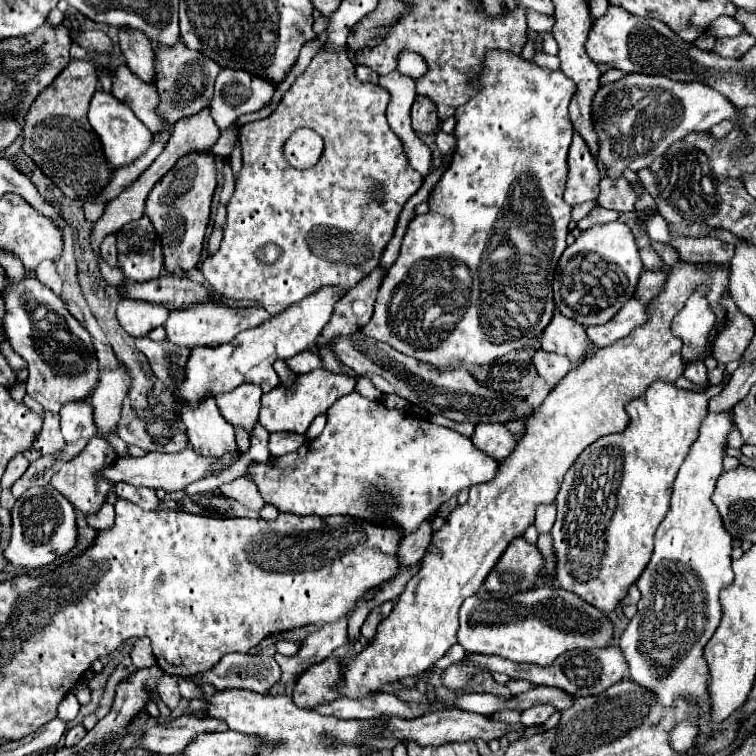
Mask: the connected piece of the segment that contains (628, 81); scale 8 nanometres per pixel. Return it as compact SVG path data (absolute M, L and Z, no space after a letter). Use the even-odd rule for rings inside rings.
M630 73L614 83L602 85L592 99L592 121L598 135L598 159L606 167L606 177L618 179L626 169L640 171L664 155L672 143L694 131L708 131L724 119L740 119L732 103L716 89L698 82L672 81L664 75ZM678 85L680 93L678 93ZM680 97L680 105L678 105ZM634 109L630 131L614 131L614 115Z

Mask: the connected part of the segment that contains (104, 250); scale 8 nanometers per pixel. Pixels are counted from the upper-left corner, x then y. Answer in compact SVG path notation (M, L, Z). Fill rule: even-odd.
M108 235L108 237L102 241L102 245L100 245L100 257L102 257L108 265L112 265L112 267L118 265L118 263L116 263L116 235Z

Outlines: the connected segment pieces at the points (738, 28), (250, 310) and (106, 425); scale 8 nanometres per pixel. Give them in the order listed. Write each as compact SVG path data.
M720 15L712 21L712 25L708 27L710 34L714 37L735 37L744 31L744 25L738 23L734 17L728 15Z
M212 301L212 303L194 303L186 309L178 309L178 311L170 311L168 321L166 321L166 337L176 343L176 345L184 345L184 347L192 347L192 345L206 345L206 347L214 347L220 343L228 343L232 341L240 331L252 329L262 325L264 321L270 319L270 313L264 307L228 307L220 301Z
M124 367L116 371L106 371L100 377L100 383L92 397L92 407L96 415L96 425L100 431L114 431L120 421L120 411L124 397L130 391L130 377Z

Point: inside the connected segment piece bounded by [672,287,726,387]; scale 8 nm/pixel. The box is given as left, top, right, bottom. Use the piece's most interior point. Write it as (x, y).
(696, 324)

